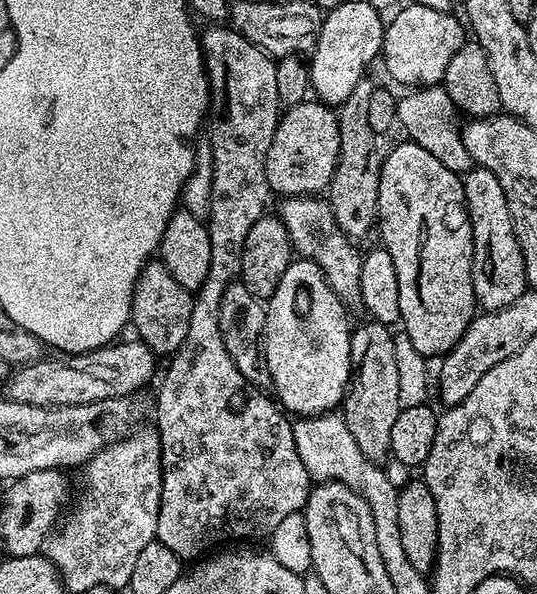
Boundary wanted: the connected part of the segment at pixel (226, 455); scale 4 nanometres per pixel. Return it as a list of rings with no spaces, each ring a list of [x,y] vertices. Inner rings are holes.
[[[207,25],[201,31],[203,44],[203,63],[207,67],[207,80],[211,83],[211,101],[213,110],[209,115],[209,127],[211,123],[211,152],[212,160],[212,197],[211,214],[205,220],[205,226],[209,233],[209,277],[194,292],[191,304],[193,313],[189,315],[189,333],[185,335],[185,341],[179,346],[178,351],[170,356],[167,372],[163,375],[163,384],[159,387],[159,404],[155,407],[155,419],[159,432],[159,444],[161,445],[161,461],[163,462],[163,484],[161,485],[161,509],[157,513],[156,540],[164,543],[181,561],[195,561],[206,556],[212,549],[218,548],[226,539],[263,539],[266,540],[289,517],[289,513],[297,513],[307,506],[307,498],[313,486],[313,480],[305,465],[301,465],[301,457],[297,457],[297,445],[293,441],[292,420],[281,410],[280,404],[266,390],[253,386],[245,377],[241,377],[241,369],[233,365],[233,357],[226,352],[225,341],[222,340],[221,331],[221,303],[225,295],[226,287],[239,279],[241,269],[241,253],[245,253],[245,237],[249,237],[249,229],[257,225],[257,221],[268,210],[267,198],[273,195],[269,181],[267,180],[267,154],[269,145],[273,145],[273,133],[279,124],[281,106],[277,93],[277,67],[276,60],[262,51],[253,41],[247,40],[241,33],[230,25]]]

